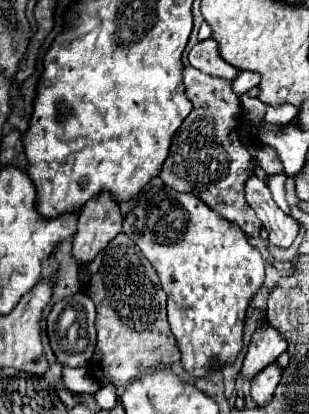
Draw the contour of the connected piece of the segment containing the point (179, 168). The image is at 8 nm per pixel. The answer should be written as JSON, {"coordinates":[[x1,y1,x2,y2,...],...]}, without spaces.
{"coordinates":[[187,66,183,70,183,84,185,84,185,94,187,98,191,100,193,104,193,110,191,114,185,118,185,122,179,126,179,130,173,134,171,138,171,148,169,148,169,156,167,160,163,162,163,168,161,168,161,180,171,186,173,190,177,192,191,192,195,196,199,196,205,204,209,204,215,212,219,212,225,220,231,220,235,222,247,236,257,236,259,230,261,230,261,222,259,218,255,216,255,212,251,210,251,206,247,206,245,202,245,182,249,178,249,174,253,172,253,158,261,164,261,168,267,172,267,174,279,174,283,172,283,166,279,162,279,158,275,156,273,150,269,148,263,148,255,142,251,142,251,146,243,146,241,140,239,140,239,132,241,132,241,102,239,98,235,98,235,94,231,92,231,86,229,86,229,80,223,80,223,78,215,78,215,76,207,76,191,66]]}

